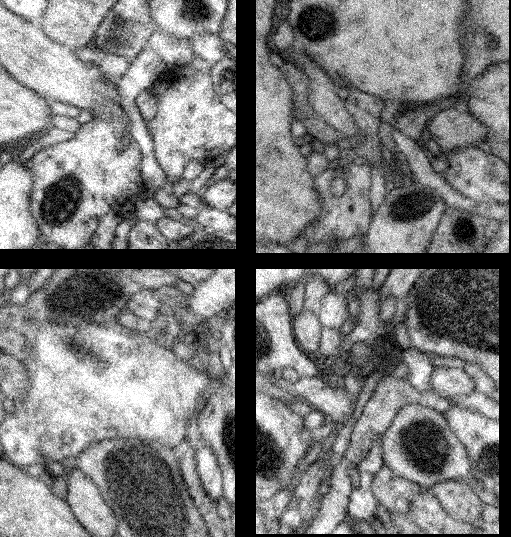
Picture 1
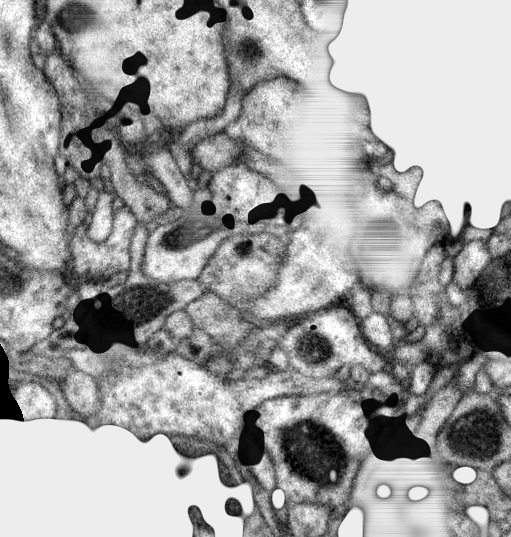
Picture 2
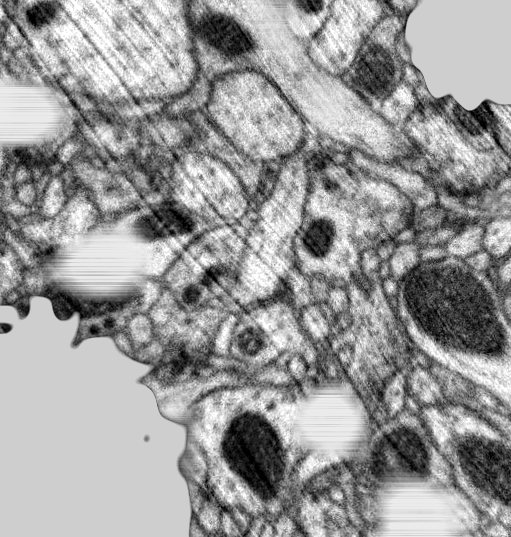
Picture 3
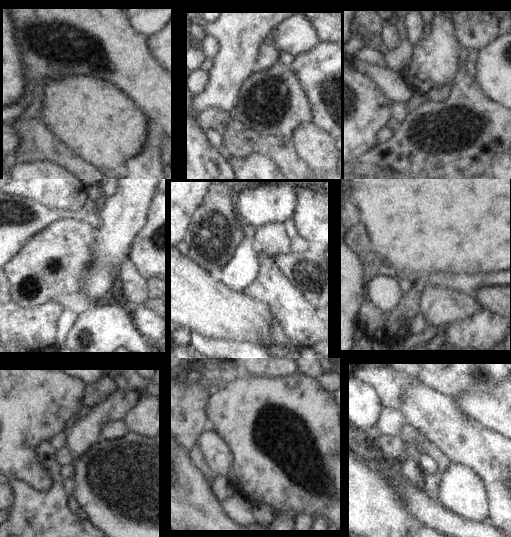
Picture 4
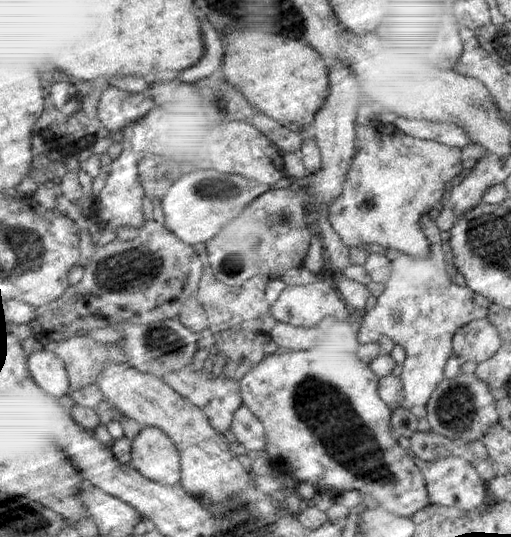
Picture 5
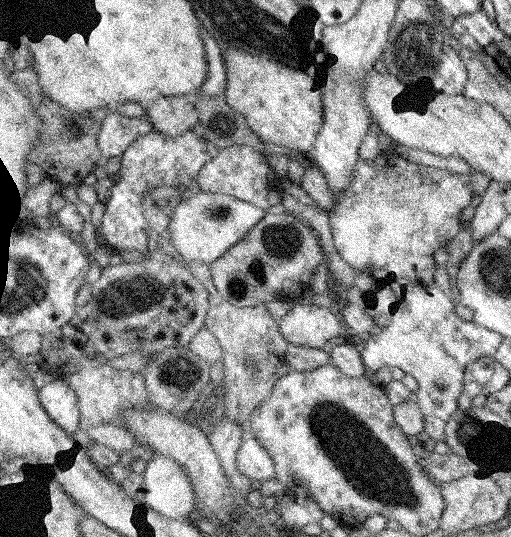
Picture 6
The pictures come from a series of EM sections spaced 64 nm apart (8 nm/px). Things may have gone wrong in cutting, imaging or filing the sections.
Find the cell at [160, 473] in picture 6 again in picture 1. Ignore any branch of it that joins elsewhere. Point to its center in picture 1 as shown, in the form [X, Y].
[89, 507]

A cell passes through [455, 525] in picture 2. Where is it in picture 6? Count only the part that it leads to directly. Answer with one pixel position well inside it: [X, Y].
[474, 500]

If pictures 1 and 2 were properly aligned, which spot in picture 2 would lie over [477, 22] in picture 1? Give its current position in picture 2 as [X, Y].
[247, 40]

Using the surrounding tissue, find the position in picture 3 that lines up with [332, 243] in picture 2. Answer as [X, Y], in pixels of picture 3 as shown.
[278, 235]

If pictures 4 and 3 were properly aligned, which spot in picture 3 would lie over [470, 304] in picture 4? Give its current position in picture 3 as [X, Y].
[124, 131]

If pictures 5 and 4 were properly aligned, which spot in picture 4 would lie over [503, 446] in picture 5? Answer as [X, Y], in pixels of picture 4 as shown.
[313, 144]

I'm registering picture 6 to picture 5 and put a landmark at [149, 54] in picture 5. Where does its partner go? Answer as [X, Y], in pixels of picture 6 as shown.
[157, 79]

